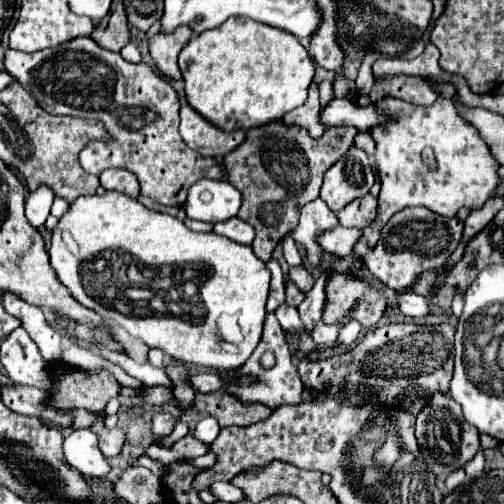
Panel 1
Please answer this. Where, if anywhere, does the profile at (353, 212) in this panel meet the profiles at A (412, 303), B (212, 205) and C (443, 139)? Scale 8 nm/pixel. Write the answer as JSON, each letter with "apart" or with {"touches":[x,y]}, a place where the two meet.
{"A":"apart","B":"apart","C":{"touches":[375,215]}}

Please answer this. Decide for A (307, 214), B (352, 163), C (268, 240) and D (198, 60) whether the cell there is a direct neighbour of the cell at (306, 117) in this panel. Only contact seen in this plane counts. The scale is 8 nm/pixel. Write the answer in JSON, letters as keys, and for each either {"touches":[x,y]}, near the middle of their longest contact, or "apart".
{"A":"apart","B":"apart","C":{"touches":[305,128]},"D":{"touches":[302,104]}}

